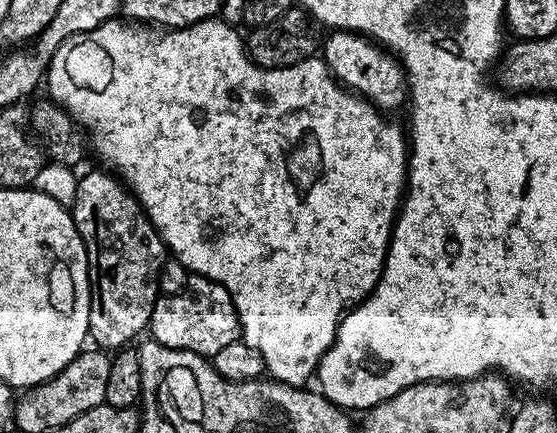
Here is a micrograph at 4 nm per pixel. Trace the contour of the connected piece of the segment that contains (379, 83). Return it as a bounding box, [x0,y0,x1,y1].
[322,30,406,110]

